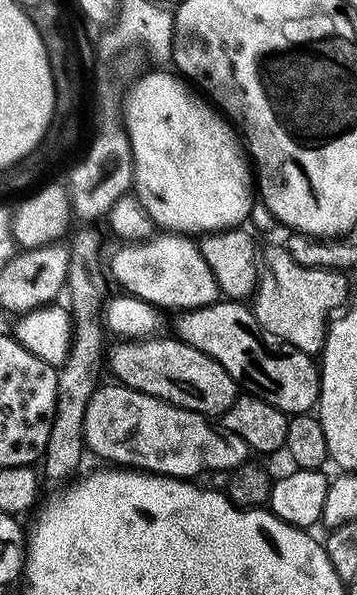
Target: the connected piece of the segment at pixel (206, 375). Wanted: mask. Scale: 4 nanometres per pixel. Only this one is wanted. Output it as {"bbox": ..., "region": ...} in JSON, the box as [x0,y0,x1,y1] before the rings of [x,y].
{"bbox":[105,336,237,416],"region":[[[156,336],[138,340],[119,340],[106,355],[105,362],[111,365],[111,374],[120,386],[128,386],[137,392],[157,396],[174,406],[189,408],[198,414],[222,416],[237,397],[237,384],[217,360],[197,352],[189,344],[174,336]]]}

